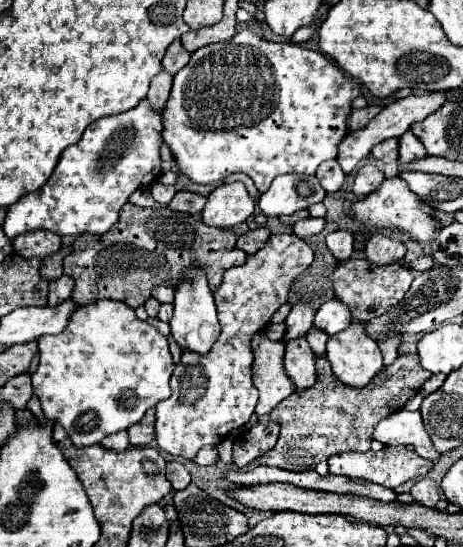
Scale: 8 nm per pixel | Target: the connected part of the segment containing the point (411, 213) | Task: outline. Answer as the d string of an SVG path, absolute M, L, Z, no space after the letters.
M395 177L395 179L385 179L375 193L357 201L351 209L353 209L353 219L359 223L371 223L377 227L395 227L403 233L409 233L411 237L417 237L419 241L431 241L439 225L431 215L423 213L421 207L423 201L415 193L411 193L411 189L405 185L403 179Z

